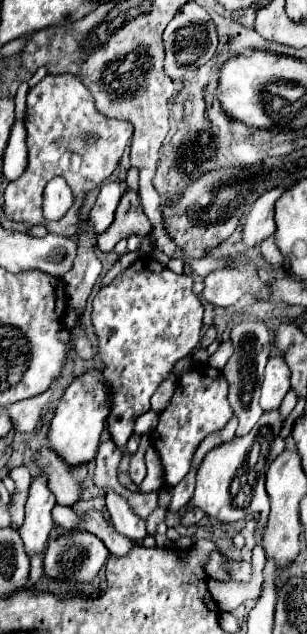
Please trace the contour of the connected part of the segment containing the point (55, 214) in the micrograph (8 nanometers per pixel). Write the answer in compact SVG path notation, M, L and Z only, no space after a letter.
M53 179L47 187L45 187L45 197L43 197L43 215L49 221L57 221L65 215L65 211L69 211L69 207L73 205L73 193L69 189L69 185L65 183L65 179Z

